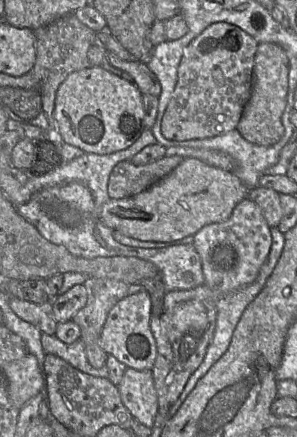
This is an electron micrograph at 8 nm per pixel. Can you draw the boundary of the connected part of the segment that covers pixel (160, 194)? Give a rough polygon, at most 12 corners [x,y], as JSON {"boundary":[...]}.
{"boundary":[[188,158],[100,220],[170,242],[226,221],[248,192]]}

